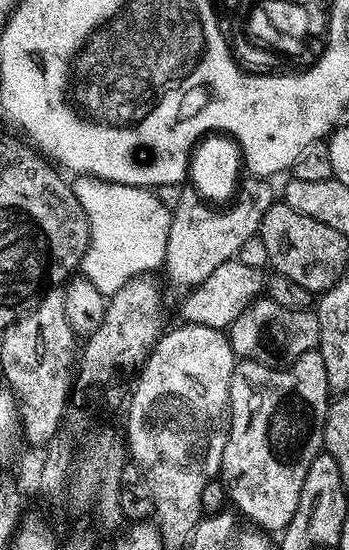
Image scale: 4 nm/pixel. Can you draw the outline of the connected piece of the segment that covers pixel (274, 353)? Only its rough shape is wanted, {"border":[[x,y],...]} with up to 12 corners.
{"border":[[256,299],[229,326],[236,358],[289,369],[319,319]]}

